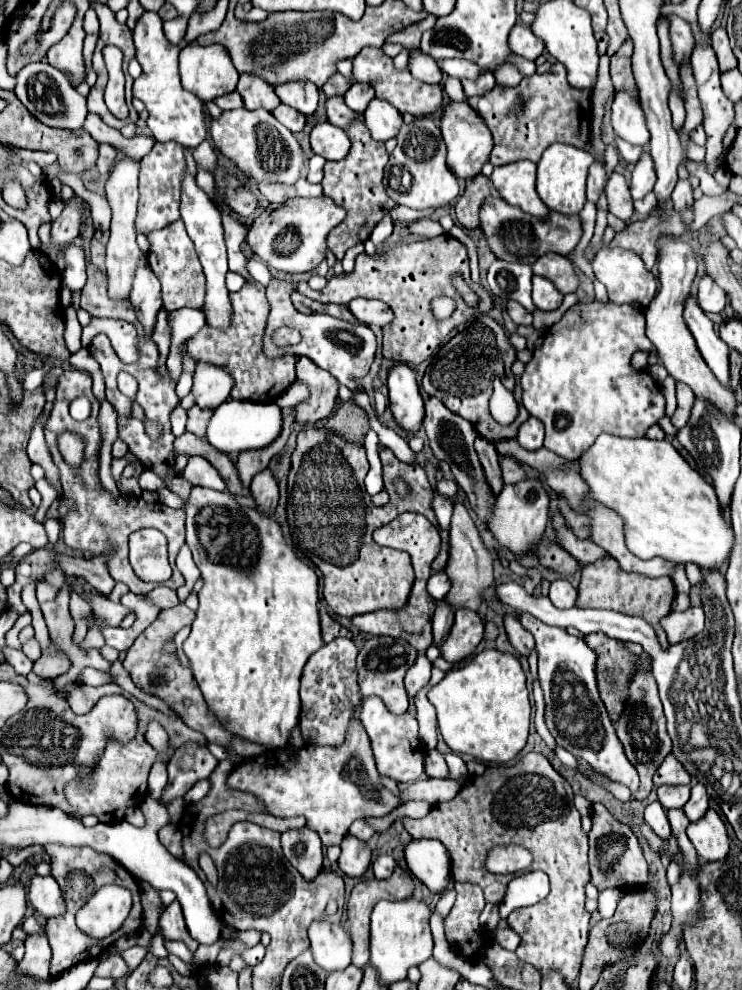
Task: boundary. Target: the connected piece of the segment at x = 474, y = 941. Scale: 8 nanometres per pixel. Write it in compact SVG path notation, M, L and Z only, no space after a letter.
M455 882L455 892L457 892L455 906L445 918L445 936L451 948L455 948L457 942L459 954L473 956L475 952L479 952L481 946L485 950L485 942L487 942L481 936L485 934L485 930L479 926L479 914L485 906L483 890L471 882L463 882L463 884Z

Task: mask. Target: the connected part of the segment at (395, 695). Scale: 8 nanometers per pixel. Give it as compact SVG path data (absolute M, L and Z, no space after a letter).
M389 636L369 638L365 642L365 646L359 650L359 656L357 656L359 688L361 688L363 698L377 696L385 702L389 712L393 712L393 714L407 712L409 700L407 700L407 694L405 694L403 678L405 678L405 672L413 666L415 660L417 660L417 650L413 650L413 646L401 642L401 638L389 638Z

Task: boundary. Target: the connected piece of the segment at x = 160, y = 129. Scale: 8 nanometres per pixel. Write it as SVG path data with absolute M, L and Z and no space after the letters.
M145 10L143 16L137 20L133 28L133 40L137 48L137 60L143 66L143 74L133 84L133 96L139 98L147 112L147 126L153 132L157 142L179 142L187 148L195 148L201 140L207 136L207 124L205 124L205 106L203 100L199 100L193 92L187 92L179 82L179 68L177 68L177 56L179 46L171 44L163 34L163 20L157 12Z

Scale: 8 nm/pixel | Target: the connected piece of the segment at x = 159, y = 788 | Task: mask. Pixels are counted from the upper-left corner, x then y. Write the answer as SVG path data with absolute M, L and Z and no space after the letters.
M157 760L149 774L149 796L159 800L165 786L167 786L167 762Z

